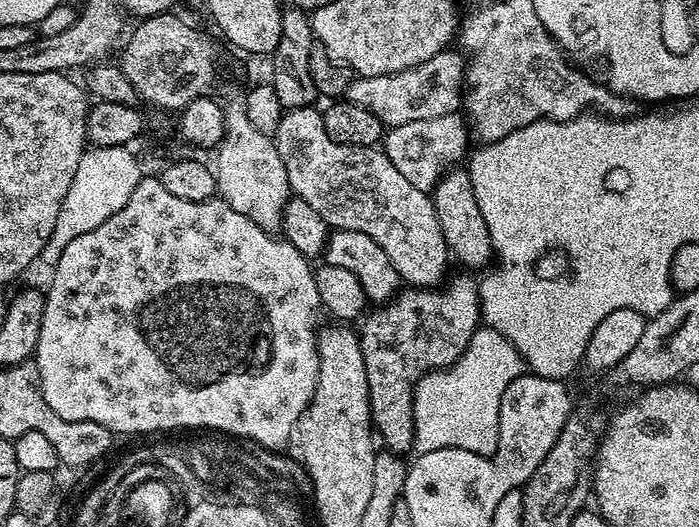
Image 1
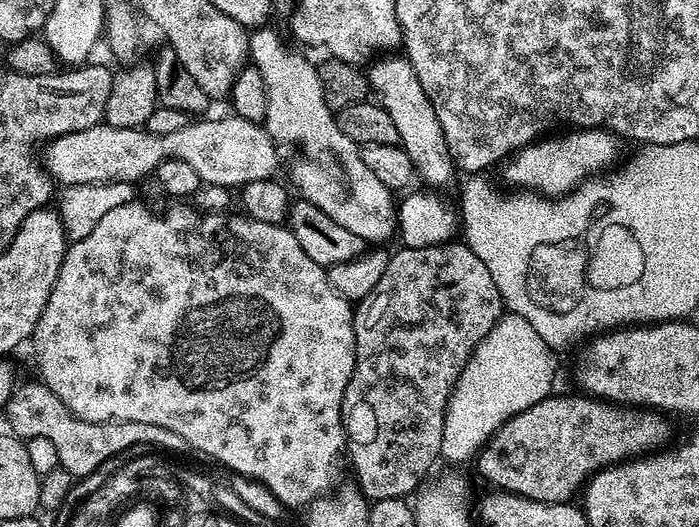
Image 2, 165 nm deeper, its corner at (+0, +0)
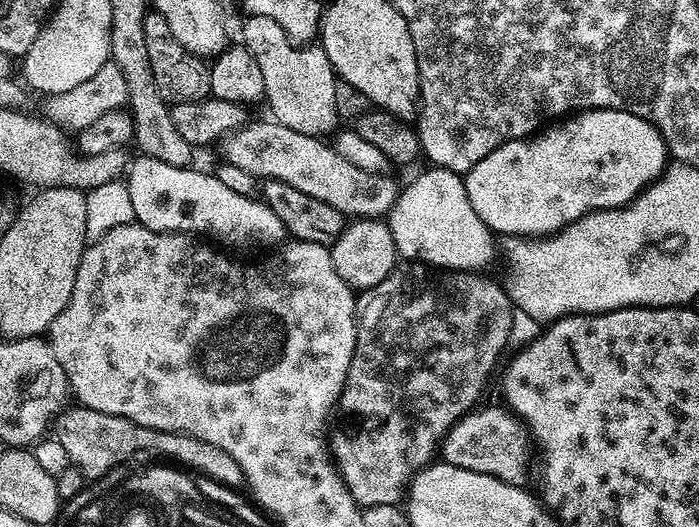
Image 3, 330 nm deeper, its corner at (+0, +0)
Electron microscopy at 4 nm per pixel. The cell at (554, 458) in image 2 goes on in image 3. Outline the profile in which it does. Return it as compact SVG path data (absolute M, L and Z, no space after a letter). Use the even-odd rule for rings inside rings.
M484 407L473 408L445 433L438 449L443 463L462 470L474 470L478 474L490 474L507 484L523 485L528 476L528 430L507 407Z

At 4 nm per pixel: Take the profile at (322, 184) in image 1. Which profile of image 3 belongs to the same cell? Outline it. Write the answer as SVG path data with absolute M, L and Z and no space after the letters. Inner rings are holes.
M249 15L247 19L240 32L244 39L241 41L243 47L254 54L254 62L258 62L262 69L264 100L272 111L271 119L307 136L323 137L324 132L331 133L337 127L335 124L338 124L334 106L334 90L338 77L323 48L293 44L286 30L282 30L282 26L274 22L274 18Z

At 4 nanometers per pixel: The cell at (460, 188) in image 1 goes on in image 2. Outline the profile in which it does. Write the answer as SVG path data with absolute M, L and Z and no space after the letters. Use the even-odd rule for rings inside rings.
M403 54L381 55L372 66L373 68L367 69L366 72L369 89L386 110L386 114L390 114L398 130L399 145L410 158L415 175L419 179L421 176L428 183L425 185L429 189L444 190L447 184L455 182L458 169L453 164L452 155L446 146L446 138L442 134L438 114L434 114L434 106L430 98L426 98L426 90L422 90L422 82L418 82L418 74L414 74L414 66L410 66L408 57Z

